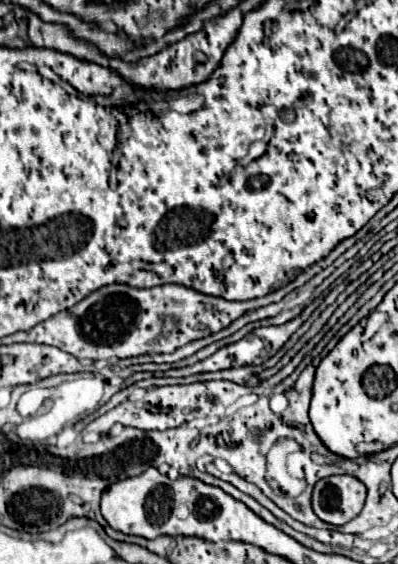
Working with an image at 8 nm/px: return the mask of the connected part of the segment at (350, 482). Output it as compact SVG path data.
M327 476L313 488L313 512L333 524L341 526L353 520L365 504L367 488L355 476Z

